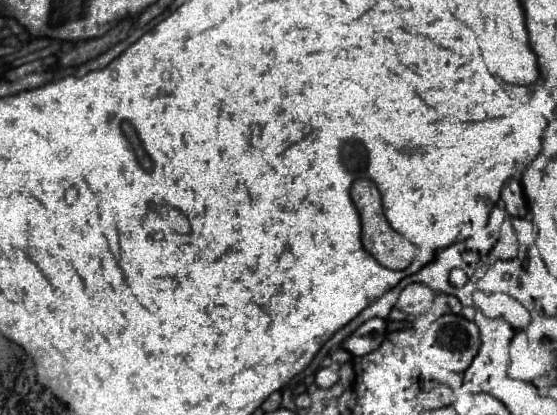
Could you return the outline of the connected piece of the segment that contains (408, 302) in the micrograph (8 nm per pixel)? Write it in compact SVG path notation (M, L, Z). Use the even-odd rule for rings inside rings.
M414 282L414 284L408 284L402 292L400 292L400 298L396 302L396 308L404 310L406 314L424 314L432 302L434 302L434 296L436 292L420 282Z

